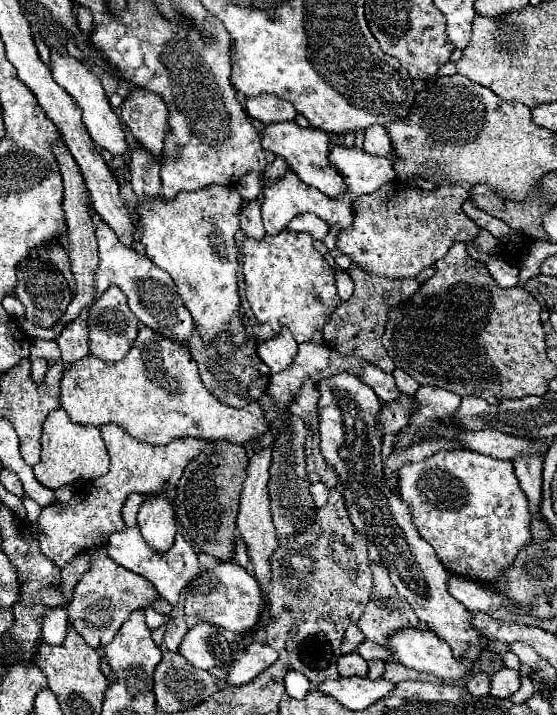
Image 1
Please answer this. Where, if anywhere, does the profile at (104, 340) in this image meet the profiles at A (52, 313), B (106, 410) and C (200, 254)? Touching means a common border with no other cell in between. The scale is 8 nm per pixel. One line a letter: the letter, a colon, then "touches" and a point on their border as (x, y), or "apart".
A: apart
B: touches (122, 357)
C: apart

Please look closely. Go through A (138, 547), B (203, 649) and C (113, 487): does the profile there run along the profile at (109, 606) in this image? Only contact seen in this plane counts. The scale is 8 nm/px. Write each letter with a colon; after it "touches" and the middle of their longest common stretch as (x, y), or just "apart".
A: touches (132, 571)
B: apart
C: touches (95, 547)

